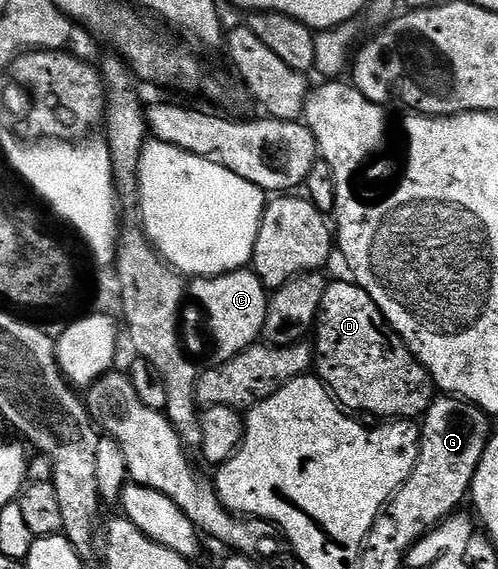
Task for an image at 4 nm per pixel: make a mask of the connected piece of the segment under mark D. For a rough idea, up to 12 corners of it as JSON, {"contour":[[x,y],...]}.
{"contour":[[353,281],[327,282],[312,367],[347,412],[414,421],[426,366]]}

